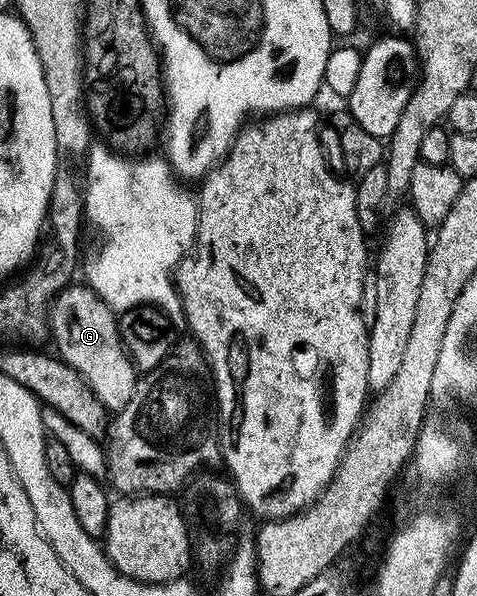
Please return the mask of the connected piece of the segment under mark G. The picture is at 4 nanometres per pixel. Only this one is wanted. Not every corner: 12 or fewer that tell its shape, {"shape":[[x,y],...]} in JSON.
{"shape":[[87,285],[50,307],[57,354],[117,413],[134,360],[116,312]]}

